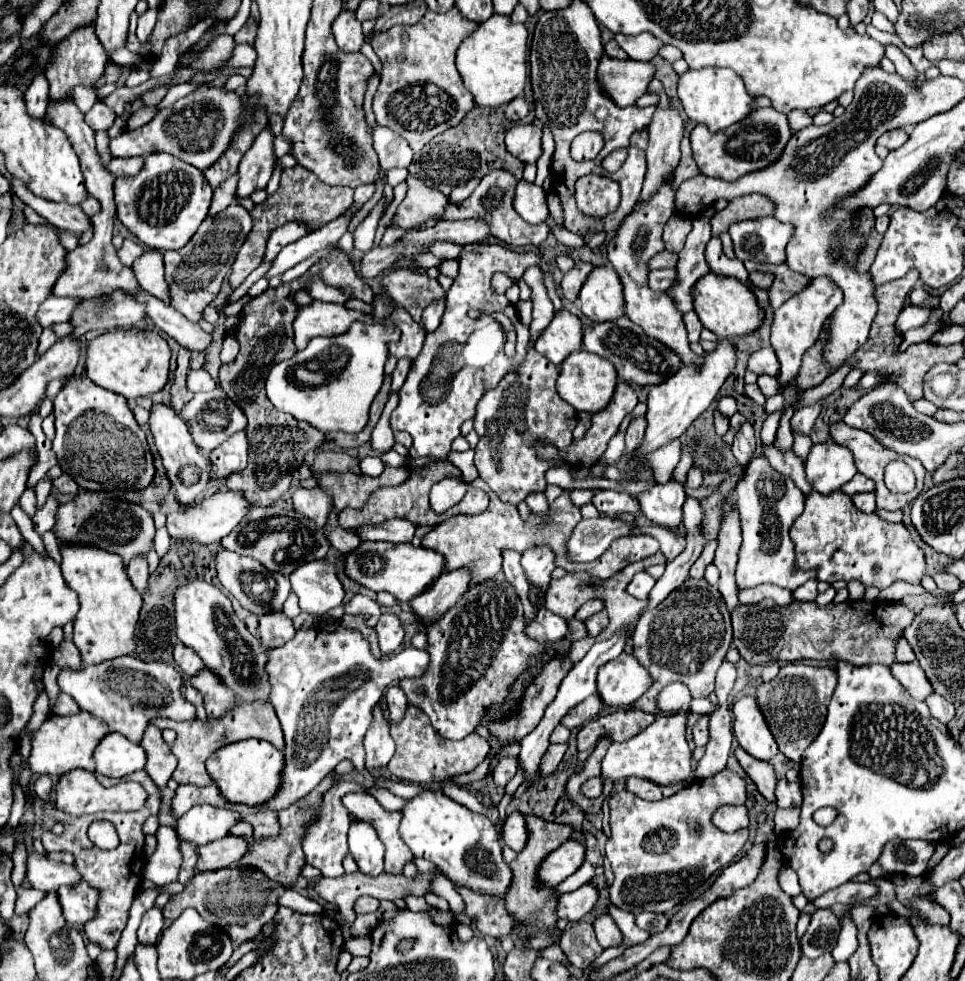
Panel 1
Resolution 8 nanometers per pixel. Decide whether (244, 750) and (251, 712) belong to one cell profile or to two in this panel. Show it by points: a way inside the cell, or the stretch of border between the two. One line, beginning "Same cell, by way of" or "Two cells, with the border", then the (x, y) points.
Two cells, with the border (207, 762), (207, 759), (215, 751), (245, 739), (264, 739), (275, 745), (277, 749), (284, 751)

